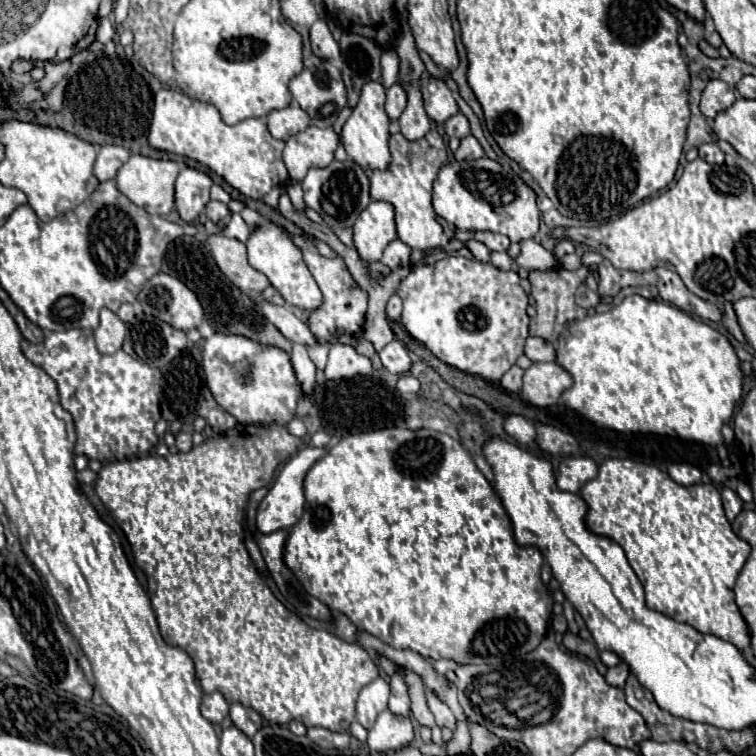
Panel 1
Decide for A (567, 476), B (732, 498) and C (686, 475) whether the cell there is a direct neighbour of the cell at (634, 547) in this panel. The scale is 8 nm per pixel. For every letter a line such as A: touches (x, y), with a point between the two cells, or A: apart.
A: touches (590, 479)
B: touches (723, 507)
C: touches (682, 484)

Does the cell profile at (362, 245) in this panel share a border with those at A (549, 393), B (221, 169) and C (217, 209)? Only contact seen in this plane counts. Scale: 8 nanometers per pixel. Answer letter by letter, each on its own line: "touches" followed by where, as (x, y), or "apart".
A: apart
B: apart
C: apart

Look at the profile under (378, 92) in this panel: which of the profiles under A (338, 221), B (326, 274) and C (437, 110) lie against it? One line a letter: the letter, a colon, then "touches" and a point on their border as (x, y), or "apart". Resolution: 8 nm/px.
A: touches (356, 162)
B: apart
C: apart

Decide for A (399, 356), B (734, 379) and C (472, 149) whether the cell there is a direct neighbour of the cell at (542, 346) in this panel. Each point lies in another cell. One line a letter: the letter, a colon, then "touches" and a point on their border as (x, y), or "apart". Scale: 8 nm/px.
A: apart
B: touches (555, 353)
C: apart

